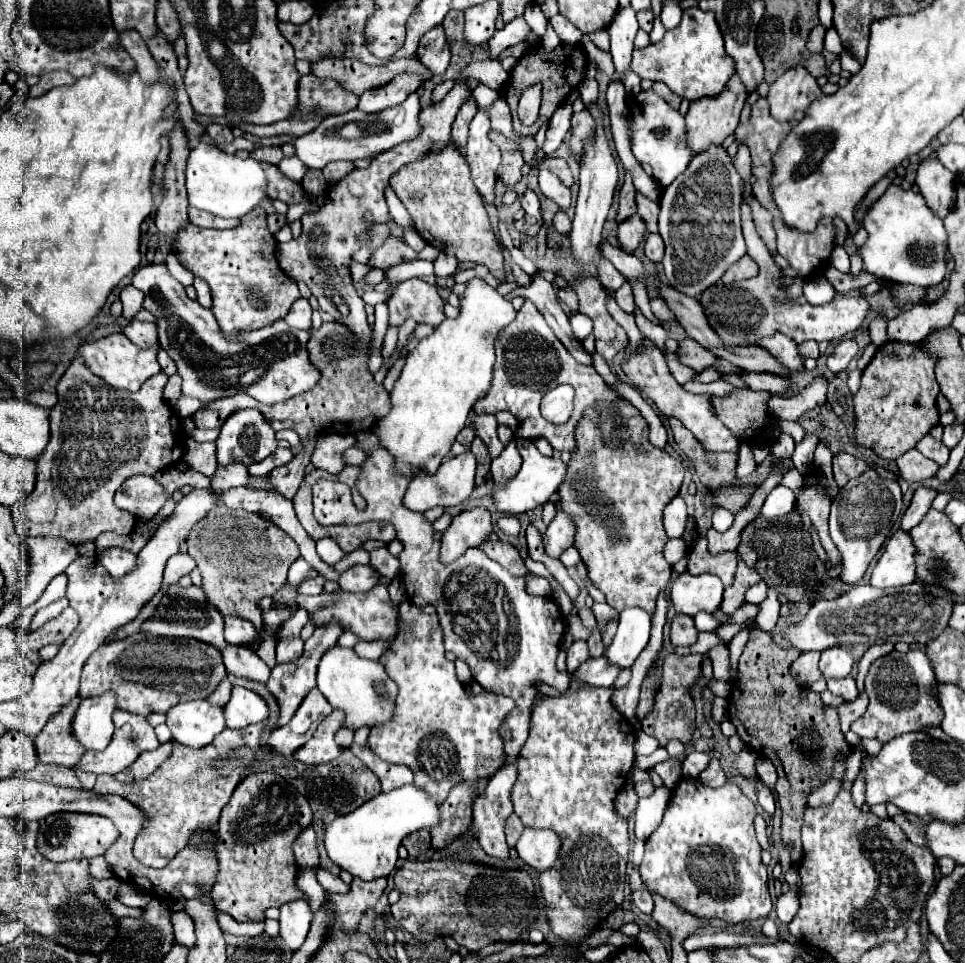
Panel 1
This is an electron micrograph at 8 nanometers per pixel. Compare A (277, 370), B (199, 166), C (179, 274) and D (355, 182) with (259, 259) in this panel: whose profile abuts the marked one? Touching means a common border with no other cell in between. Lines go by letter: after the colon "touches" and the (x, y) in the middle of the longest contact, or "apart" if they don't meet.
A: touches (243, 332)
B: touches (250, 211)
C: touches (184, 266)
D: touches (281, 268)

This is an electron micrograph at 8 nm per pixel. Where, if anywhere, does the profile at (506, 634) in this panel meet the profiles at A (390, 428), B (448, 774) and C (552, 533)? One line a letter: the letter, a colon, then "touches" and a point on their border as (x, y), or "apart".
A: touches (394, 463)
B: touches (503, 719)
C: apart

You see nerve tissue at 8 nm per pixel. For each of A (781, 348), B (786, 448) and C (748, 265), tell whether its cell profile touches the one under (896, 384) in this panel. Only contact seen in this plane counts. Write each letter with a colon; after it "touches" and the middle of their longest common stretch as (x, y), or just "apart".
A: apart
B: apart
C: apart

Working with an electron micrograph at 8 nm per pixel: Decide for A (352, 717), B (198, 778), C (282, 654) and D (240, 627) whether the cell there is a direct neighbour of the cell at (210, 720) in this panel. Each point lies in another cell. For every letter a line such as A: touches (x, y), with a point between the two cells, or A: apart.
A: apart
B: touches (196, 747)
C: apart
D: apart

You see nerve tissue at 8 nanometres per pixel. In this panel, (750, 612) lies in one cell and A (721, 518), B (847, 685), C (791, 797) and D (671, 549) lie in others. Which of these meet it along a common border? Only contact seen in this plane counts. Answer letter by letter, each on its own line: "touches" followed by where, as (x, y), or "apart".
A: apart
B: apart
C: touches (738, 623)
D: apart

